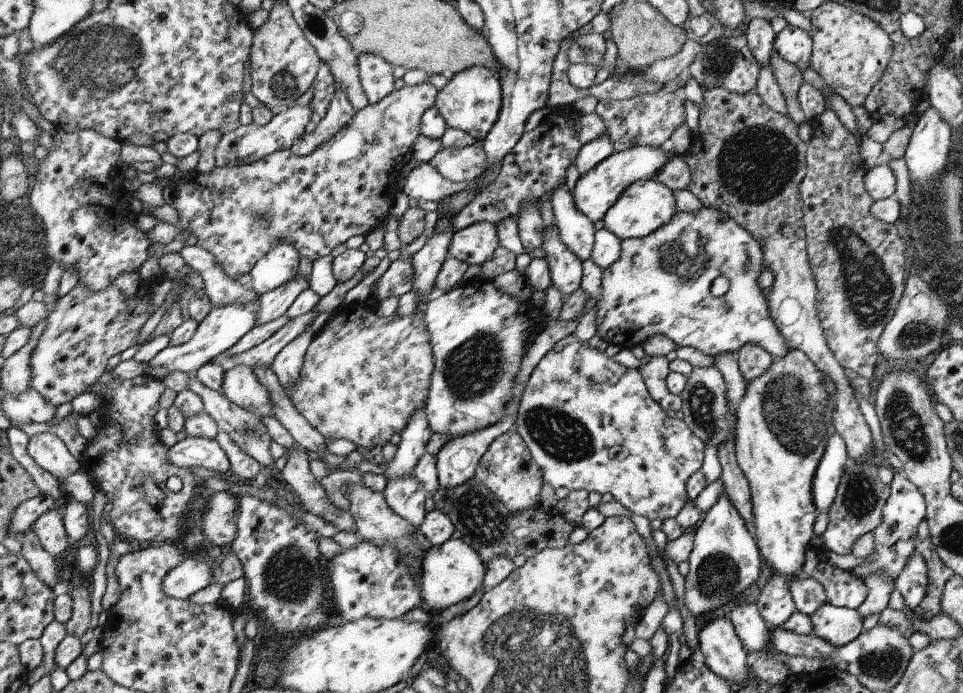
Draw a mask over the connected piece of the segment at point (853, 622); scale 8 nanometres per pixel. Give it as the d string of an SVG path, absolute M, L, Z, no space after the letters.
M824 603L809 617L813 624L813 634L836 648L852 642L862 633L863 618L857 609Z

